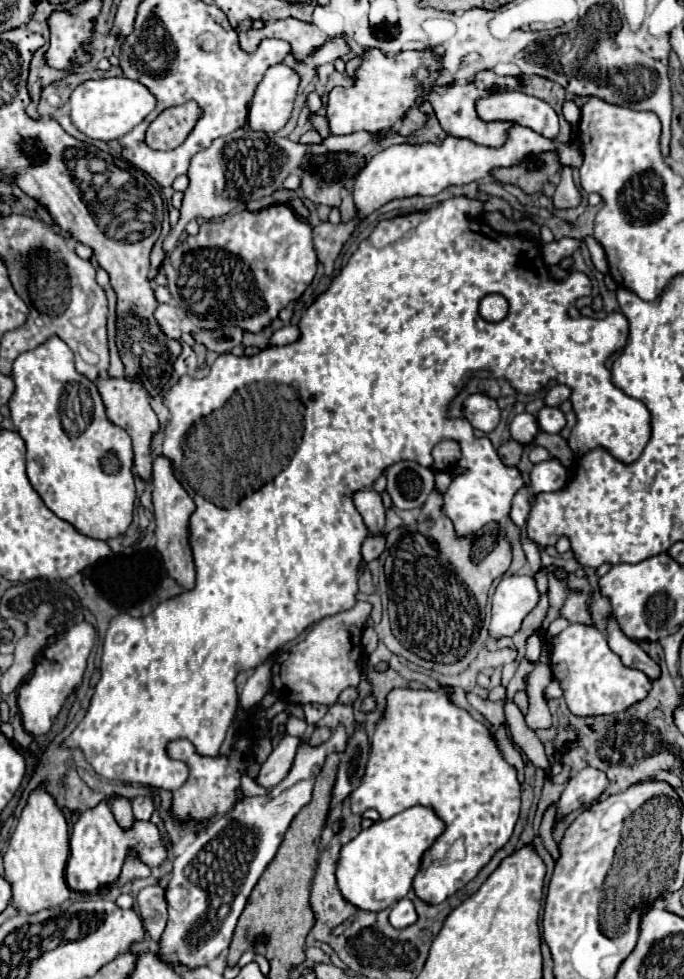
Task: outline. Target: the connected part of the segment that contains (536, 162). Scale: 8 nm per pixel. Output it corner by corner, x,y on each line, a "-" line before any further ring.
543,152
537,156
529,156
527,160
509,166
491,170
491,178
501,184
515,184
525,194
535,194
543,188
549,176
553,176
561,168
557,152

